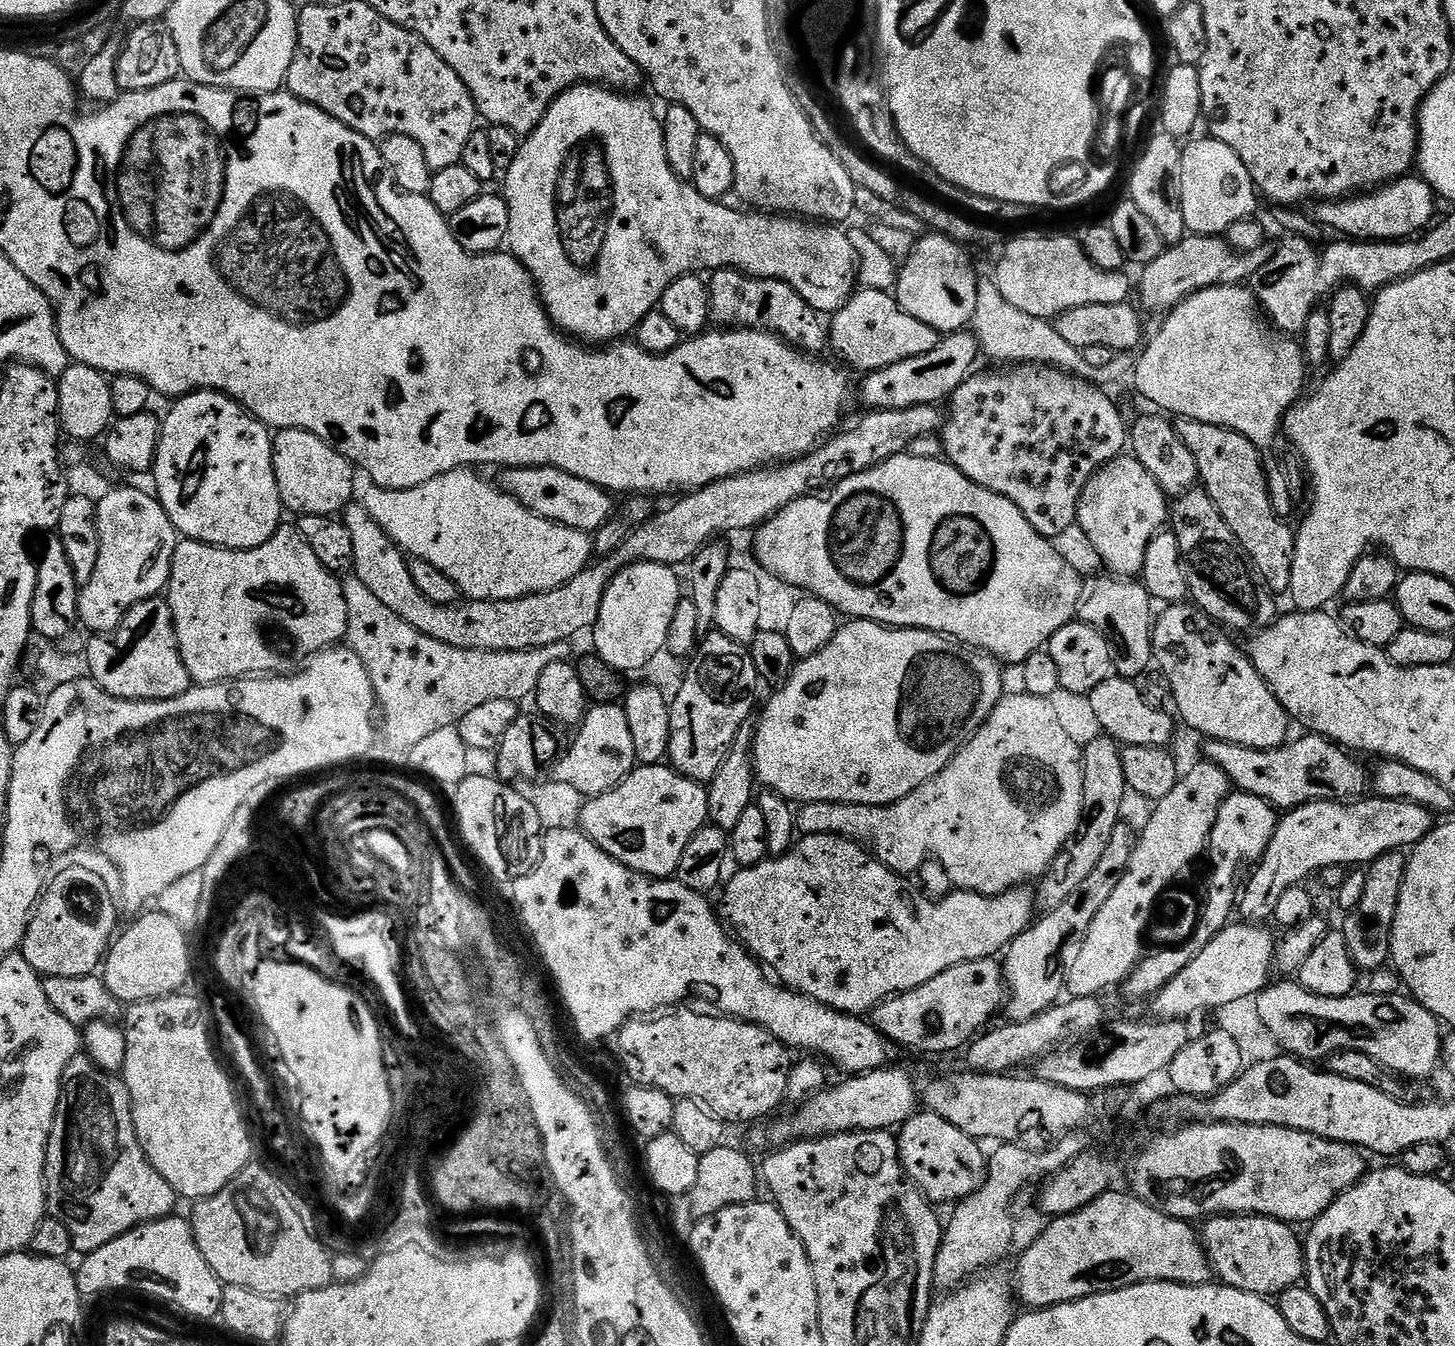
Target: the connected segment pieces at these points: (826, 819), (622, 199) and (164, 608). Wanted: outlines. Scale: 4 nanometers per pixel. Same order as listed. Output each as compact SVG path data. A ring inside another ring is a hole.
M1023 690L1017 692L1017 696L1005 694L1000 699L990 718L986 718L984 725L964 742L959 754L937 776L930 778L930 782L922 782L918 790L906 794L906 798L902 798L897 804L889 804L887 808L838 802L802 804L796 814L799 835L806 837L830 834L855 840L867 846L871 855L890 871L898 872L905 878L911 877L911 872L912 875L914 872L912 856L929 856L946 866L946 874L950 874L957 889L975 892L978 896L1000 896L1012 888L1039 881L1048 872L1054 858L1058 858L1068 841L1075 837L1080 828L1080 819L1084 817L1082 748L1061 727L1055 713L1057 705L1051 699L1030 696ZM1019 756L1025 756L1036 764L1045 764L1052 771L1036 770L1036 792L1040 792L1040 808L1032 808L1032 812L1016 808L1016 804L1008 800L1004 784L1000 784L1000 775L1009 771L1011 764L1008 763Z
M581 82L575 85L574 90L560 93L559 100L555 100L552 107L546 110L544 115L544 123L537 126L534 132L527 133L526 139L520 145L520 154L514 158L511 169L503 173L504 176L504 189L502 195L504 201L508 203L512 210L512 230L510 233L510 252L520 261L520 265L527 268L530 275L536 277L536 289L542 294L542 303L545 308L550 310L552 323L557 325L561 332L565 334L573 334L576 332L575 339L580 342L620 342L625 339L624 332L628 334L635 333L638 325L640 325L641 316L645 316L649 310L657 307L658 301L662 298L662 294L669 288L669 286L679 278L679 276L691 276L697 270L696 268L708 268L707 270L715 270L718 268L735 268L742 270L745 276L767 276L777 280L784 280L790 284L794 290L800 292L802 298L808 300L809 306L816 309L821 314L831 313L833 310L846 306L848 299L852 297L854 289L858 284L858 261L856 258L856 251L850 242L849 233L844 233L840 226L809 226L803 219L800 218L769 218L767 215L761 214L756 210L744 210L748 212L728 212L727 203L713 202L710 198L706 198L702 194L698 194L698 190L690 183L681 180L678 174L672 172L670 166L670 158L666 156L664 149L664 126L658 112L655 112L650 105L644 100L631 100L631 95L625 94L620 90L602 90L599 84L590 84Z
M164 598L143 600L124 615L115 632L93 635L87 641L86 655L90 679L118 700L169 700L190 687L172 625L172 611Z

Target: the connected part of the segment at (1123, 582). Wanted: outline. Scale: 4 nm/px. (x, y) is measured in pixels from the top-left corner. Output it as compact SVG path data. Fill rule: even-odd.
M1111 574L1087 577L1076 608L1079 623L1089 624L1108 639L1111 646L1112 670L1117 676L1135 681L1154 664L1152 654L1152 625L1154 623L1154 601L1144 589L1143 583L1132 578L1117 578Z

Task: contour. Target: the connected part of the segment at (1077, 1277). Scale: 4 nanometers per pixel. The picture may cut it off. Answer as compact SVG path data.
M1107 1192L1074 1214L1055 1217L1049 1223L1052 1225L1021 1254L1016 1264L1014 1292L1025 1309L1053 1308L1135 1284L1207 1284L1213 1279L1212 1263L1208 1260L1201 1233L1197 1229L1195 1232L1189 1221L1162 1214L1135 1194L1125 1192Z

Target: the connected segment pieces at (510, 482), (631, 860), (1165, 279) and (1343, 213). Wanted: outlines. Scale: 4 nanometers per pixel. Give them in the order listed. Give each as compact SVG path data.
M538 466L506 468L499 474L501 476L498 486L501 490L550 522L558 522L579 532L594 534L603 524L613 519L613 497L603 488L594 486L594 482L586 482L586 478L574 478L574 474L566 470L558 470L554 466Z
M661 762L641 764L618 787L585 799L578 827L622 866L666 880L675 877L690 838L707 824L707 787Z
M1185 235L1174 245L1165 247L1163 254L1154 262L1143 265L1144 272L1138 276L1139 303L1152 312L1167 314L1181 304L1188 296L1213 288L1215 284L1239 284L1251 281L1253 274L1267 262L1270 252L1267 247L1252 252L1238 252L1223 235L1197 236Z
M1409 174L1377 186L1367 194L1317 203L1314 219L1332 232L1345 232L1348 235L1345 237L1356 242L1399 242L1423 233L1437 219L1436 204L1438 197L1424 177Z

